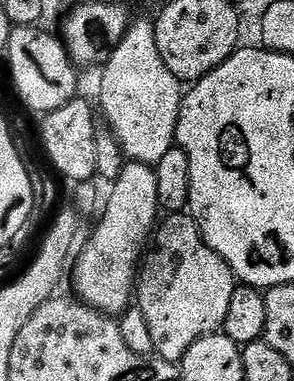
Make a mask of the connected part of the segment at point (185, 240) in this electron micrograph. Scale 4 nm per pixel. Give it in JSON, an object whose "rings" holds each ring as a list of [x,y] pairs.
{"rings":[[[165,216],[151,238],[134,289],[138,307],[146,315],[146,327],[150,327],[150,336],[154,338],[155,356],[179,363],[198,339],[221,332],[230,295],[237,287],[236,274],[204,242],[192,216]]]}

